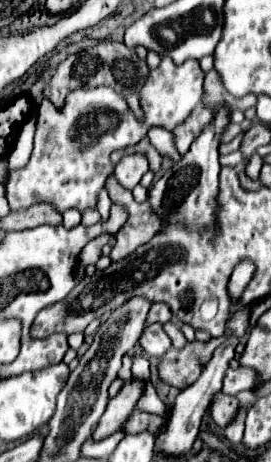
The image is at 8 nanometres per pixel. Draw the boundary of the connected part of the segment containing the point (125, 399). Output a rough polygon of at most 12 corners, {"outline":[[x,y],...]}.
{"outline":[[141,380],[125,382],[109,400],[91,434],[103,440],[117,432],[135,408]]}

